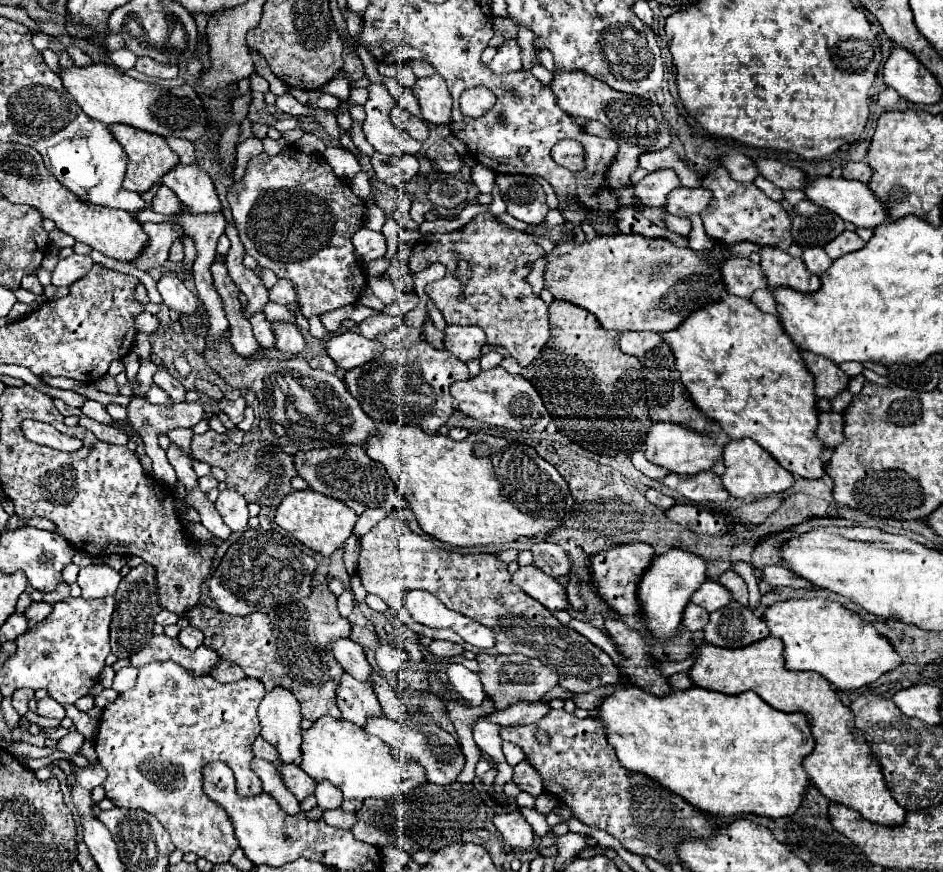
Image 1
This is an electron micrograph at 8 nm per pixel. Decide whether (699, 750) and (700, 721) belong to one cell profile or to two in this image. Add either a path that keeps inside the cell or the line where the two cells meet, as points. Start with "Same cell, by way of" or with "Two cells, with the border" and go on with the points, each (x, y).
Same cell, by way of (698, 736)

